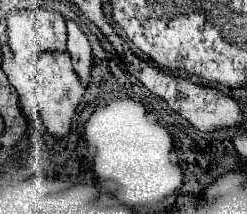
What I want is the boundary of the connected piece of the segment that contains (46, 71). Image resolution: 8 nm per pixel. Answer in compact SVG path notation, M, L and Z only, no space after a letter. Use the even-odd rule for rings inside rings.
M45 53L35 63L35 75L33 75L33 101L41 115L41 121L45 129L55 137L65 137L71 131L71 119L73 113L85 93L85 87L77 83L77 73L71 67L71 59L67 53Z

